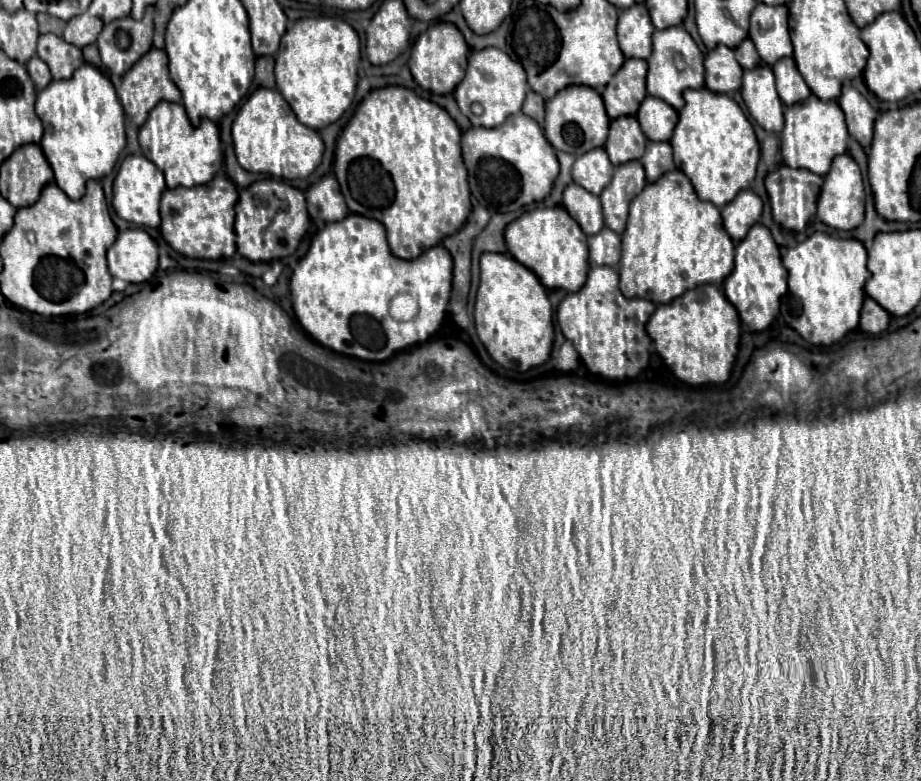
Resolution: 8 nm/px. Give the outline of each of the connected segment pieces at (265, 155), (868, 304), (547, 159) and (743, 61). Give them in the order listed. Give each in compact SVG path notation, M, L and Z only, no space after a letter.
M258 89L238 111L232 125L232 139L238 163L250 173L266 173L278 179L306 179L322 161L324 143L318 131L296 121L290 105L276 89Z
M866 297L860 313L860 329L870 335L880 335L888 329L888 323L890 323L890 315L874 299Z
M516 113L504 121L504 125L486 129L470 127L462 133L462 159L468 169L468 183L478 203L496 213L510 213L542 201L550 195L554 179L558 177L558 159L548 145L540 125L524 115Z
M744 39L744 41L734 49L734 53L736 53L736 59L738 59L738 63L742 65L742 69L756 69L756 67L762 67L762 65L764 65L764 61L762 61L760 55L756 53L756 47L752 45L750 39Z

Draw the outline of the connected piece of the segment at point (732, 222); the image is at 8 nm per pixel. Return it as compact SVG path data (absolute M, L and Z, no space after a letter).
M750 189L740 191L734 201L730 201L728 205L724 205L720 209L722 219L724 219L724 229L734 243L742 241L746 237L748 229L752 225L760 223L762 209L762 199Z

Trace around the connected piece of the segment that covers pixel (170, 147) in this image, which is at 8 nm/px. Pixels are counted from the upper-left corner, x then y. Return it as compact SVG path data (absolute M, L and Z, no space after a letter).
M160 101L160 105L152 109L148 121L140 127L138 139L142 155L148 157L164 173L168 189L204 185L224 167L218 127L212 121L202 121L200 127L192 127L184 113L184 107L178 103Z

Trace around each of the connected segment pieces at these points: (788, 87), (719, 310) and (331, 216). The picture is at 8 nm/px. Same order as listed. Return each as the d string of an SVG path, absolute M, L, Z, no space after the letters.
M792 57L776 61L776 65L772 65L772 73L776 77L776 89L784 105L794 105L796 101L802 101L804 97L810 95L810 89L806 81L800 77L800 71L796 69Z
M700 285L668 305L658 305L646 325L646 333L670 371L688 385L726 383L740 341L740 317L736 307L716 285Z
M328 175L314 183L306 191L306 203L308 203L308 215L316 221L342 221L348 215L348 207L344 205L344 197L340 193L340 187L336 185L336 177Z

